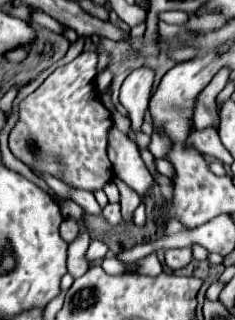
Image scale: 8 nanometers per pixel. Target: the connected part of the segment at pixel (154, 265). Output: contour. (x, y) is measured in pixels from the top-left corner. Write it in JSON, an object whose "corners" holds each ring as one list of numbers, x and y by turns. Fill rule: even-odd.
{"corners":[[154,253,148,255,148,257,144,257,144,259,140,261,138,273,144,273,144,275,158,275,158,273,162,273,162,265,160,265,158,257,156,257]]}

